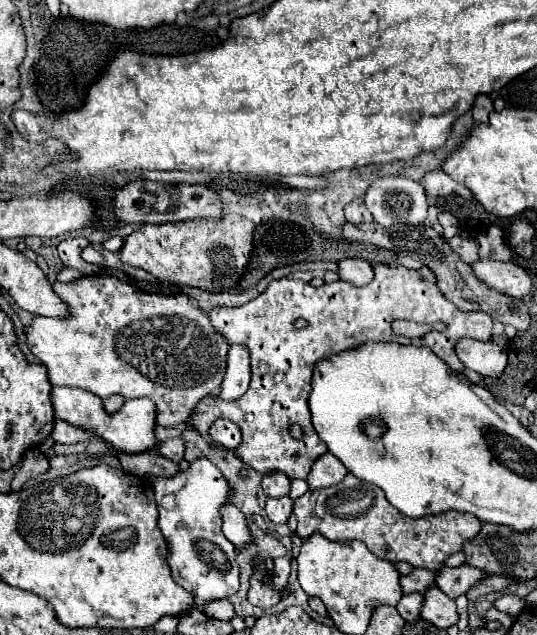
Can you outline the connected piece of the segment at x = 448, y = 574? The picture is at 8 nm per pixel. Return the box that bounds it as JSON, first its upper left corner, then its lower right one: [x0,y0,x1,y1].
[438,563,486,599]

